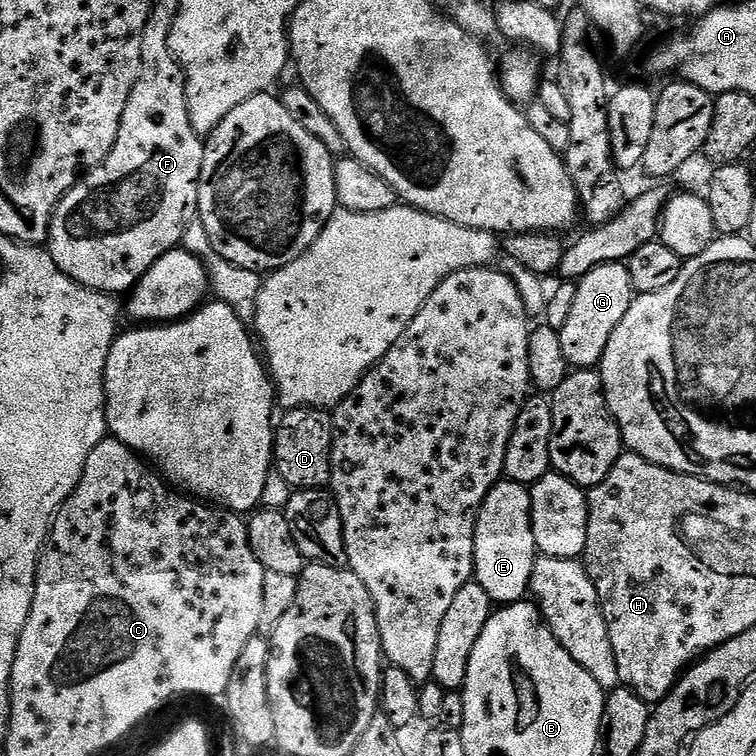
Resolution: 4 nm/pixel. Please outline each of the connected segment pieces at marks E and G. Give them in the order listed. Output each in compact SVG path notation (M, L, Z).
M502 478L486 494L484 504L476 519L476 537L474 538L474 580L486 590L493 605L516 604L529 595L532 571L536 565L538 553L532 529L532 494L525 485Z
M604 263L580 277L576 285L576 298L566 319L566 326L559 328L562 353L569 365L576 370L592 370L599 365L606 354L610 334L618 330L618 322L626 316L626 311L634 299L634 290L629 270L625 263Z

